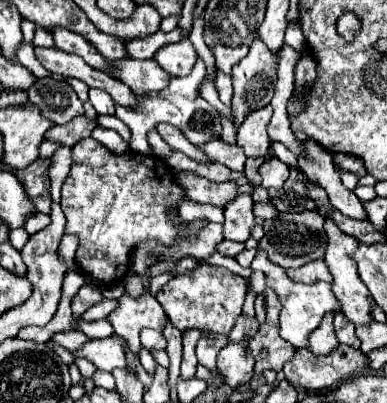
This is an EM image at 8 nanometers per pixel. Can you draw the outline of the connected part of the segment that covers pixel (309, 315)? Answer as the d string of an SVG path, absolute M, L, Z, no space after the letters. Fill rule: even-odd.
M258 249L258 255L254 257L254 261L252 261L250 267L252 267L254 271L264 271L266 277L268 277L268 287L272 287L272 289L278 293L278 297L280 297L280 301L282 301L282 311L280 311L280 335L282 335L288 343L292 343L294 347L306 347L306 345L308 345L308 333L314 331L314 329L320 325L322 317L324 317L326 313L330 313L330 311L340 309L340 305L338 305L338 301L336 301L336 297L334 297L334 293L332 293L332 289L330 289L330 283L326 283L326 281L316 281L314 285L294 283L294 281L288 279L286 271L284 271L280 265L276 265L276 263L272 265L272 261L268 259L268 255L266 255L262 249Z

